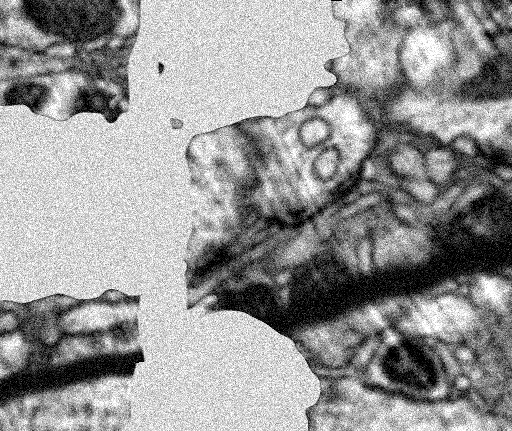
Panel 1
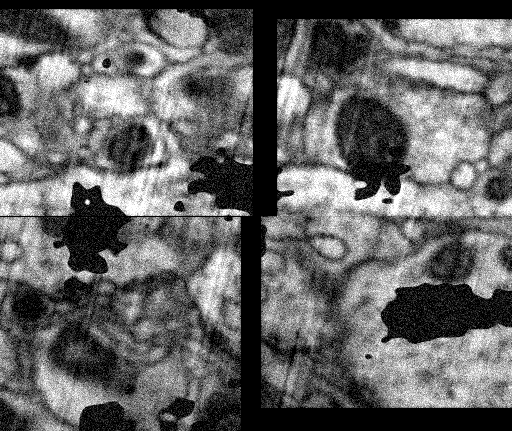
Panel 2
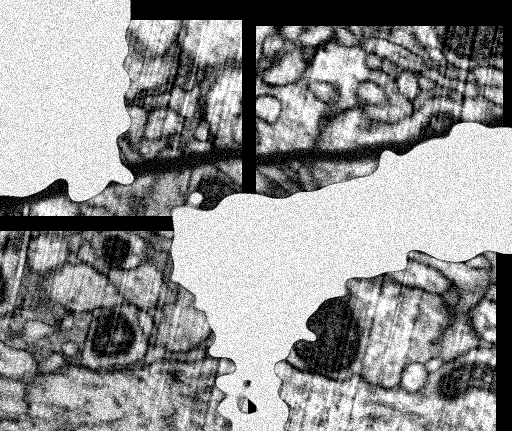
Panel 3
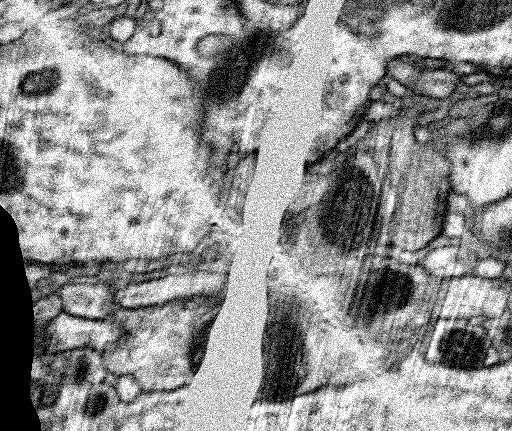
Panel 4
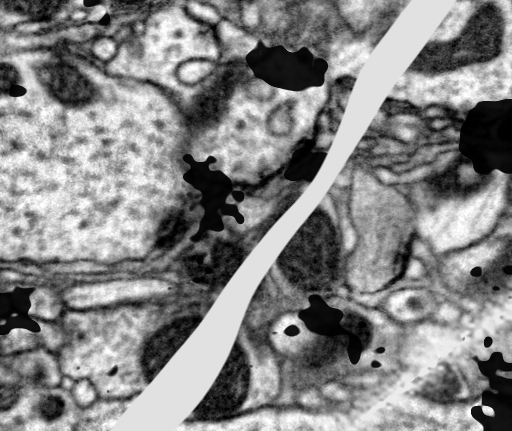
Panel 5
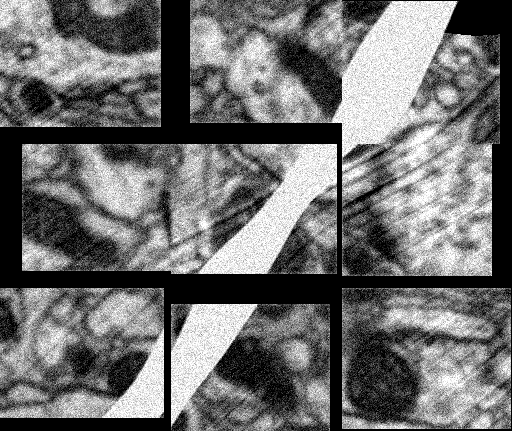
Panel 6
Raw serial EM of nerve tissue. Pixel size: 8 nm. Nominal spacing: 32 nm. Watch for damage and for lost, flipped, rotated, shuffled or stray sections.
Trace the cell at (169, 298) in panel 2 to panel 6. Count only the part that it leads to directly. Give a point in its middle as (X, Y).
(212, 84)

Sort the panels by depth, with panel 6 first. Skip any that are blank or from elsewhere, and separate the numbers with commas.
6, 4, 5, 2, 1, 3

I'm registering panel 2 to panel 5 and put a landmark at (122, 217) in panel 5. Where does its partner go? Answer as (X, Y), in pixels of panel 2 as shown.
(412, 386)

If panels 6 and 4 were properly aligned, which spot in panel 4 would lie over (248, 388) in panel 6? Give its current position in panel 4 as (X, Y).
(373, 323)

